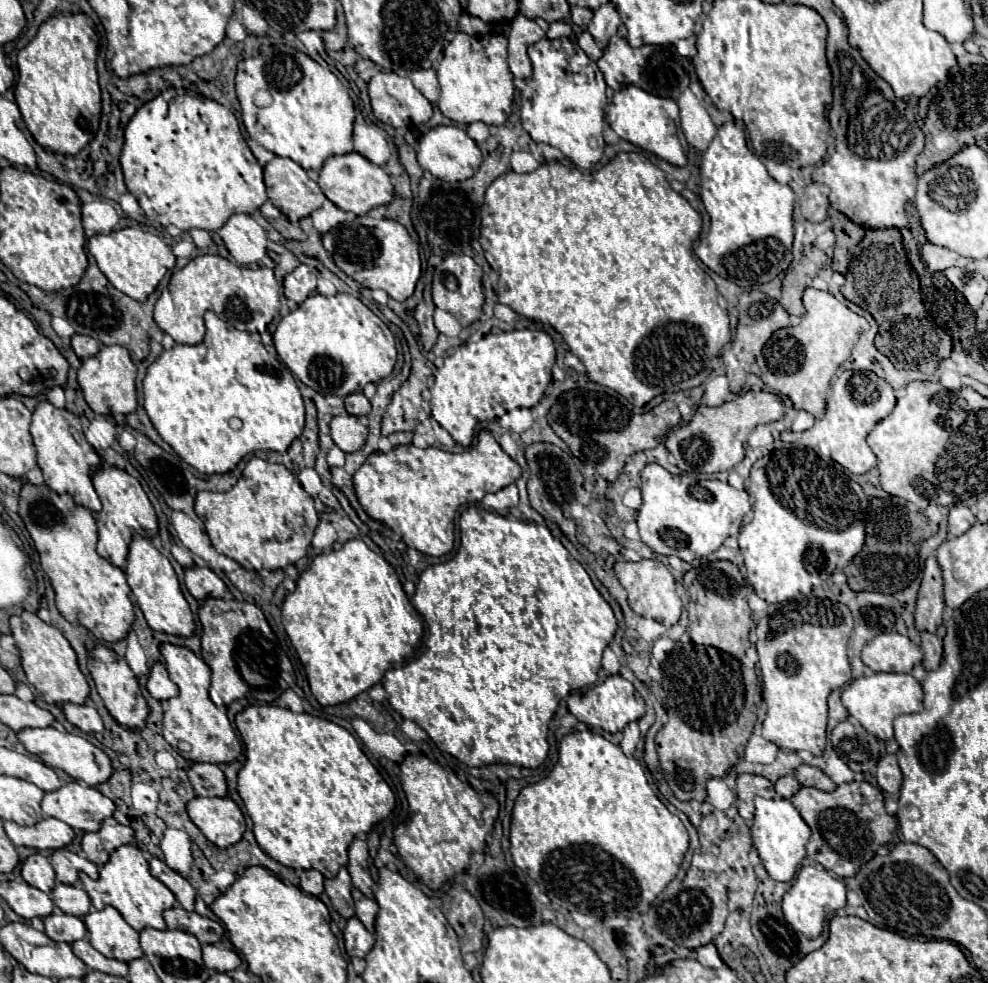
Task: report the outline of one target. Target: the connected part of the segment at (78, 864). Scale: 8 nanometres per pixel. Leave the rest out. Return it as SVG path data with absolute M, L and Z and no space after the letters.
M66 848L56 850L50 856L50 864L52 864L54 872L56 872L56 880L62 882L62 884L76 884L80 872L88 874L94 880L98 878L98 866L96 864L92 864L84 856L74 854L74 852L66 850Z

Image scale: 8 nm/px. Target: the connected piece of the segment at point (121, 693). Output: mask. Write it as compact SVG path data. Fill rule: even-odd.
M96 646L94 650L88 652L88 672L96 684L98 696L102 698L108 712L116 718L116 722L130 730L144 728L144 722L148 716L148 706L140 694L138 680L136 680L134 672L128 668L128 664L124 662L124 658L106 646Z

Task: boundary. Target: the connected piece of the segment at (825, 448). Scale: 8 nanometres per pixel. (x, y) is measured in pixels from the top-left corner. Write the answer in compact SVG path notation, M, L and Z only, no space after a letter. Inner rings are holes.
M846 370L832 384L826 414L810 430L794 434L794 442L812 448L820 458L842 464L852 474L866 474L876 466L876 456L866 444L870 430L894 410L896 398L892 386L866 370Z

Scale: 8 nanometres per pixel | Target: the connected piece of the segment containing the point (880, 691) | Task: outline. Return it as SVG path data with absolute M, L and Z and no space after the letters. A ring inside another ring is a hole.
M872 674L856 678L842 690L840 700L848 714L854 716L866 728L866 732L876 736L878 740L894 738L892 722L896 716L920 712L920 708L924 708L920 682L910 674Z

